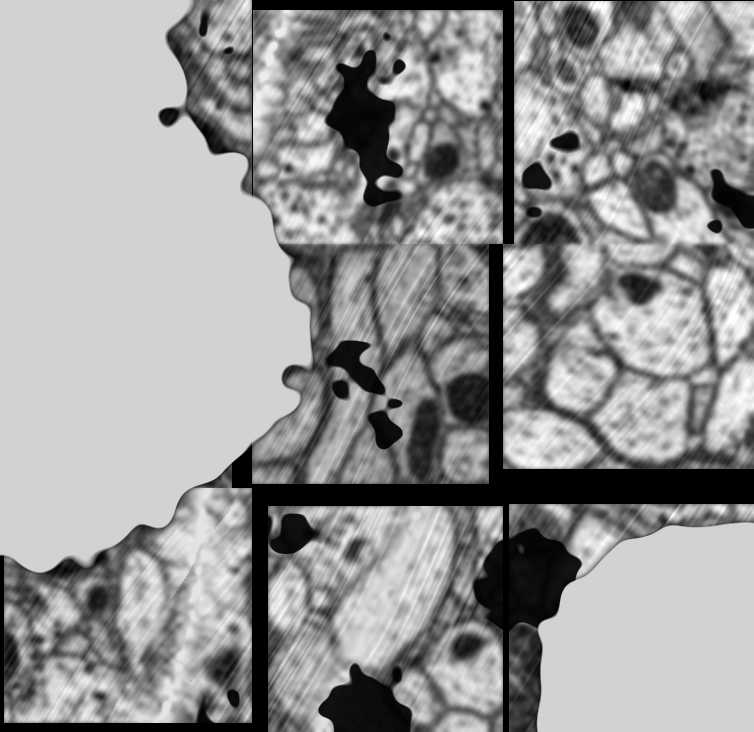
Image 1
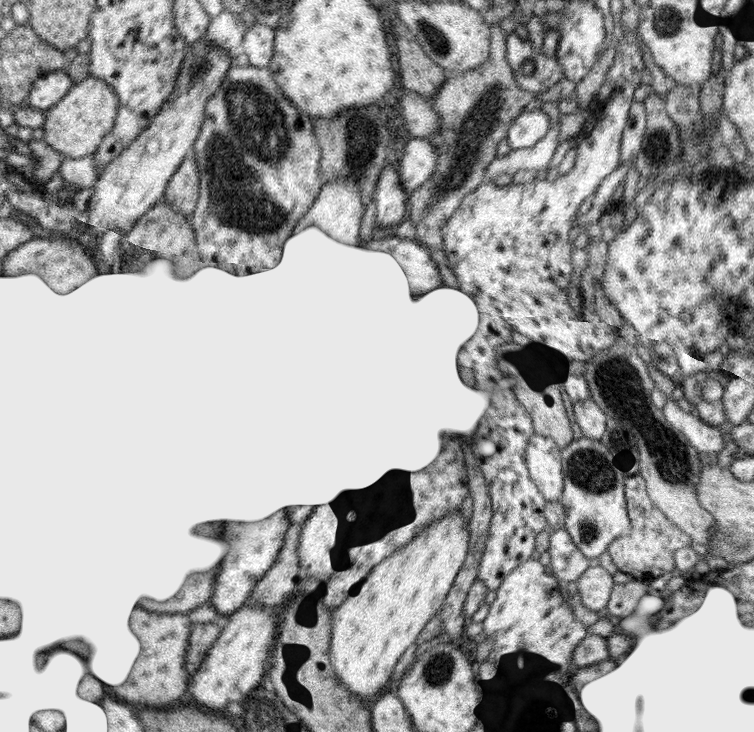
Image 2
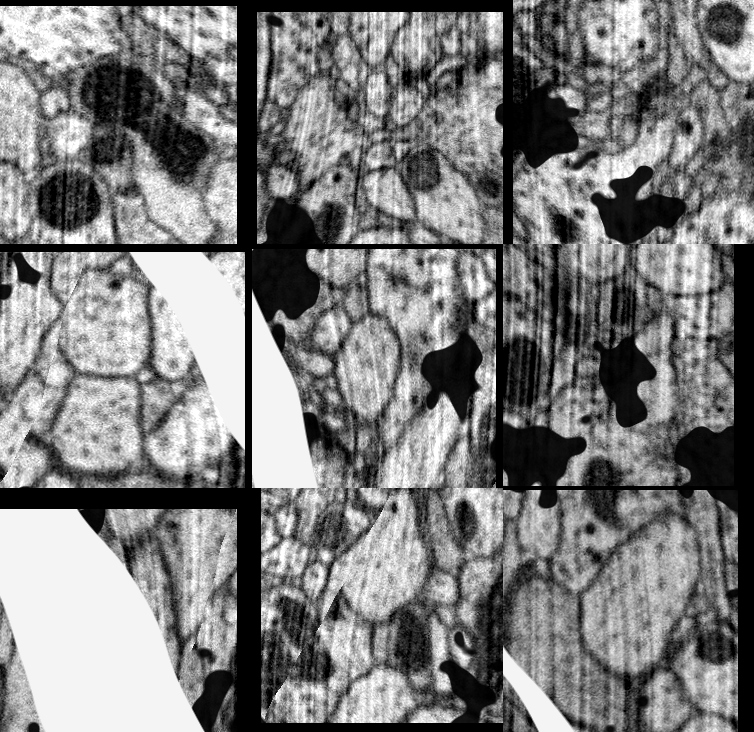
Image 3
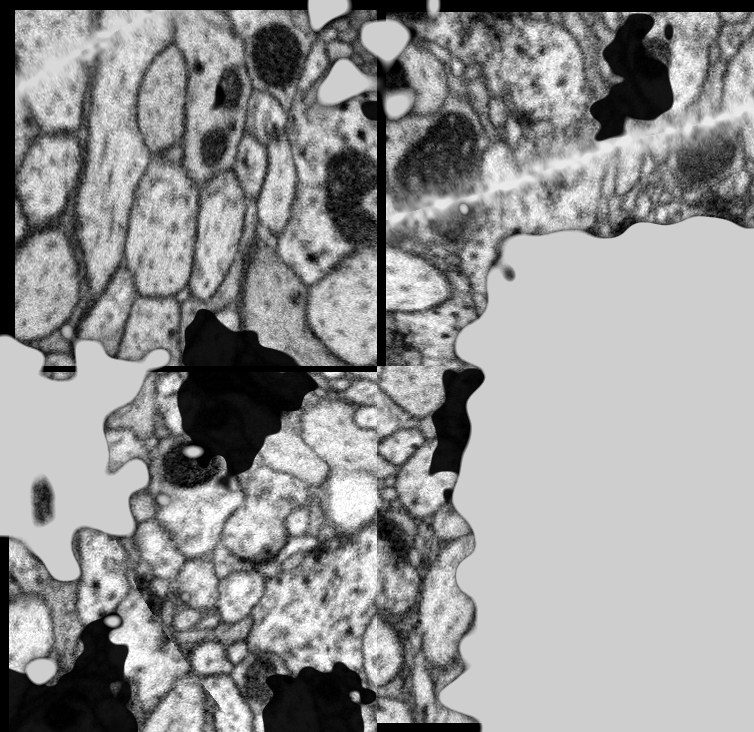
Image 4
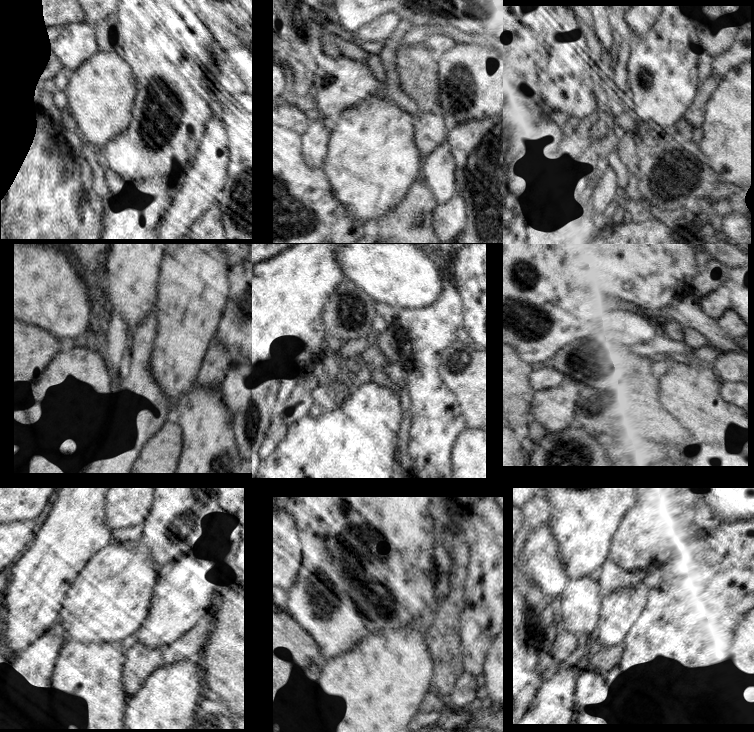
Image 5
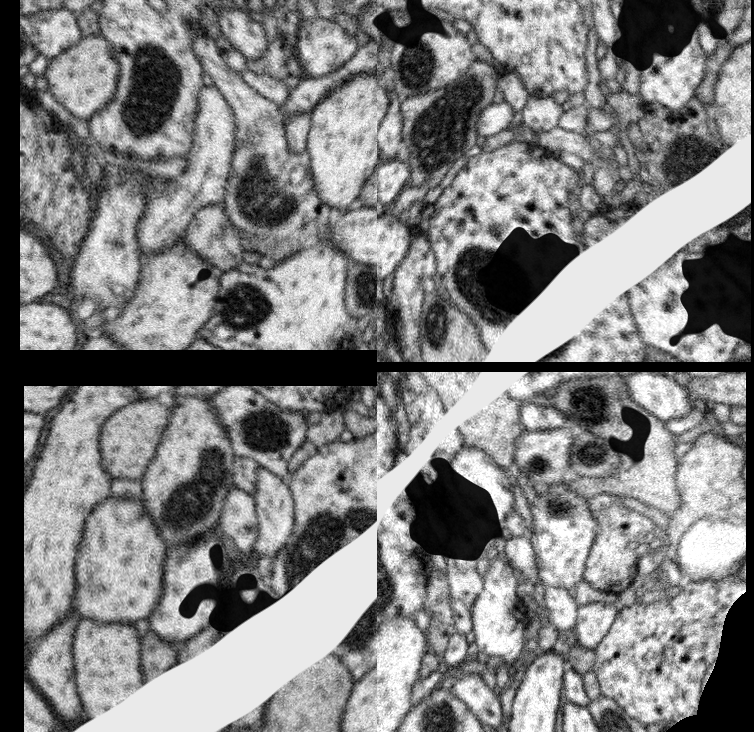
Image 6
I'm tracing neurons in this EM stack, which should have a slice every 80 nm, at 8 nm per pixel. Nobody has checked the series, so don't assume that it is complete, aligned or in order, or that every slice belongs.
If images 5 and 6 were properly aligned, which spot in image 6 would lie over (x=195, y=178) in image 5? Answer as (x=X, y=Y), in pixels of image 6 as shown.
(x=196, y=161)

